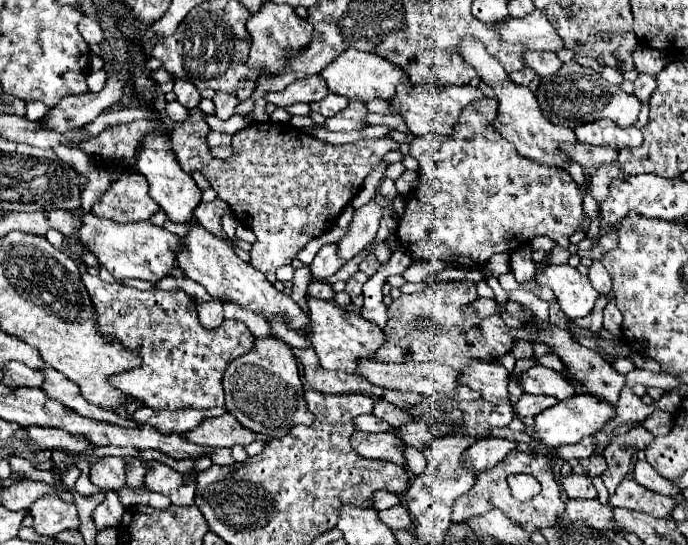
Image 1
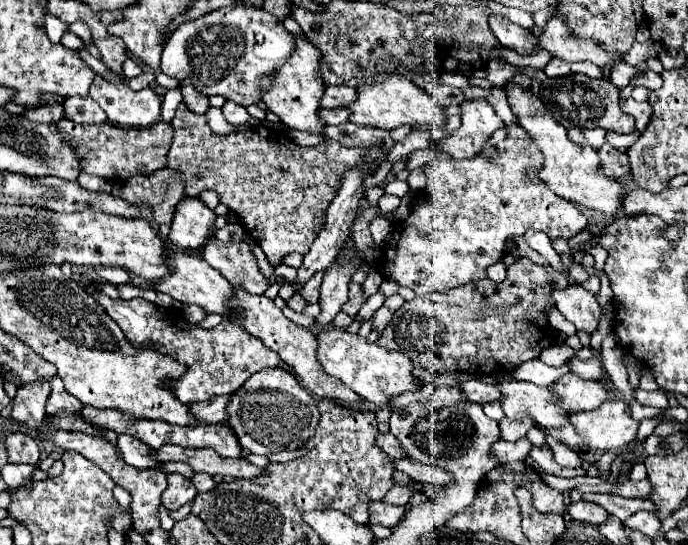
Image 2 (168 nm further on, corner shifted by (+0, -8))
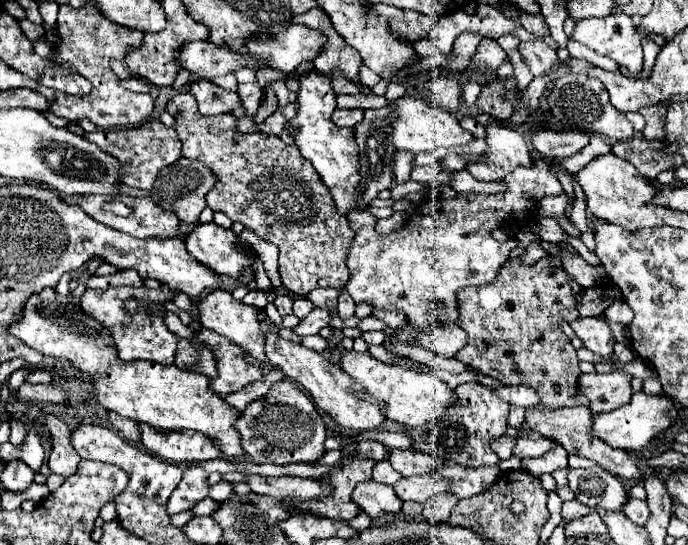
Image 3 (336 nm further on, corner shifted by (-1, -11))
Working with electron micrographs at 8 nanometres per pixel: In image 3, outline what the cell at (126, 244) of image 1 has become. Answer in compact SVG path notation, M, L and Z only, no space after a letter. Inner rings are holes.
M213 288L213 290L209 290L207 294L203 294L203 296L199 298L199 304L195 306L195 312L197 312L197 320L201 322L201 326L207 326L207 328L215 330L215 332L223 334L225 338L233 340L237 346L245 348L245 350L249 352L251 360L255 360L255 362L259 362L259 364L263 364L263 366L269 364L269 360L267 360L267 356L265 356L265 350L263 350L263 346L265 346L265 334L263 334L261 328L259 328L257 308L247 306L247 304L243 304L243 302L237 302L237 300L231 296L231 292L227 292L227 290Z

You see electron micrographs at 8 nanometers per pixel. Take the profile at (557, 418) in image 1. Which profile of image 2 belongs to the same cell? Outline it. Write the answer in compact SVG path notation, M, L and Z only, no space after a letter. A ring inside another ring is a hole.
M608 399L604 405L600 405L594 411L576 411L570 415L570 423L576 427L578 435L588 441L590 449L602 449L602 451L622 451L638 437L638 421L630 417L630 407L622 399Z

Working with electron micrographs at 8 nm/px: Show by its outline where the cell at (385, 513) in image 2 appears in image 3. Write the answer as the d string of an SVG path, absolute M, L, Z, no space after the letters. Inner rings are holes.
M361 482L353 492L353 500L363 508L369 518L389 518L401 512L403 502L397 498L391 486L379 482Z

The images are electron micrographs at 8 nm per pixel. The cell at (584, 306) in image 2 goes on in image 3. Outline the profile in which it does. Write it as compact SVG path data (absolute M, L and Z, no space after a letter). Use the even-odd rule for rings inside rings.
M601 316L579 318L579 320L571 322L571 328L575 330L575 334L583 340L583 344L591 352L595 352L599 356L609 356L613 352L615 338L611 334L609 324Z

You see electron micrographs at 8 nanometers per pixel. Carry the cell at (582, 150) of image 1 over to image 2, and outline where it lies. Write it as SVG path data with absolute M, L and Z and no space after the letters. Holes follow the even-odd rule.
M604 143L600 147L600 159L602 159L602 167L604 173L610 177L624 177L630 173L630 161L628 161L628 153L620 151L608 143Z

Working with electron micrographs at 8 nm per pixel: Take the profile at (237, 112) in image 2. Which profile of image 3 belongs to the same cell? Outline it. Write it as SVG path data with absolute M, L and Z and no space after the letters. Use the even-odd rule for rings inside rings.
M257 82L253 84L239 84L239 106L245 108L247 116L253 118L261 100L261 86Z

